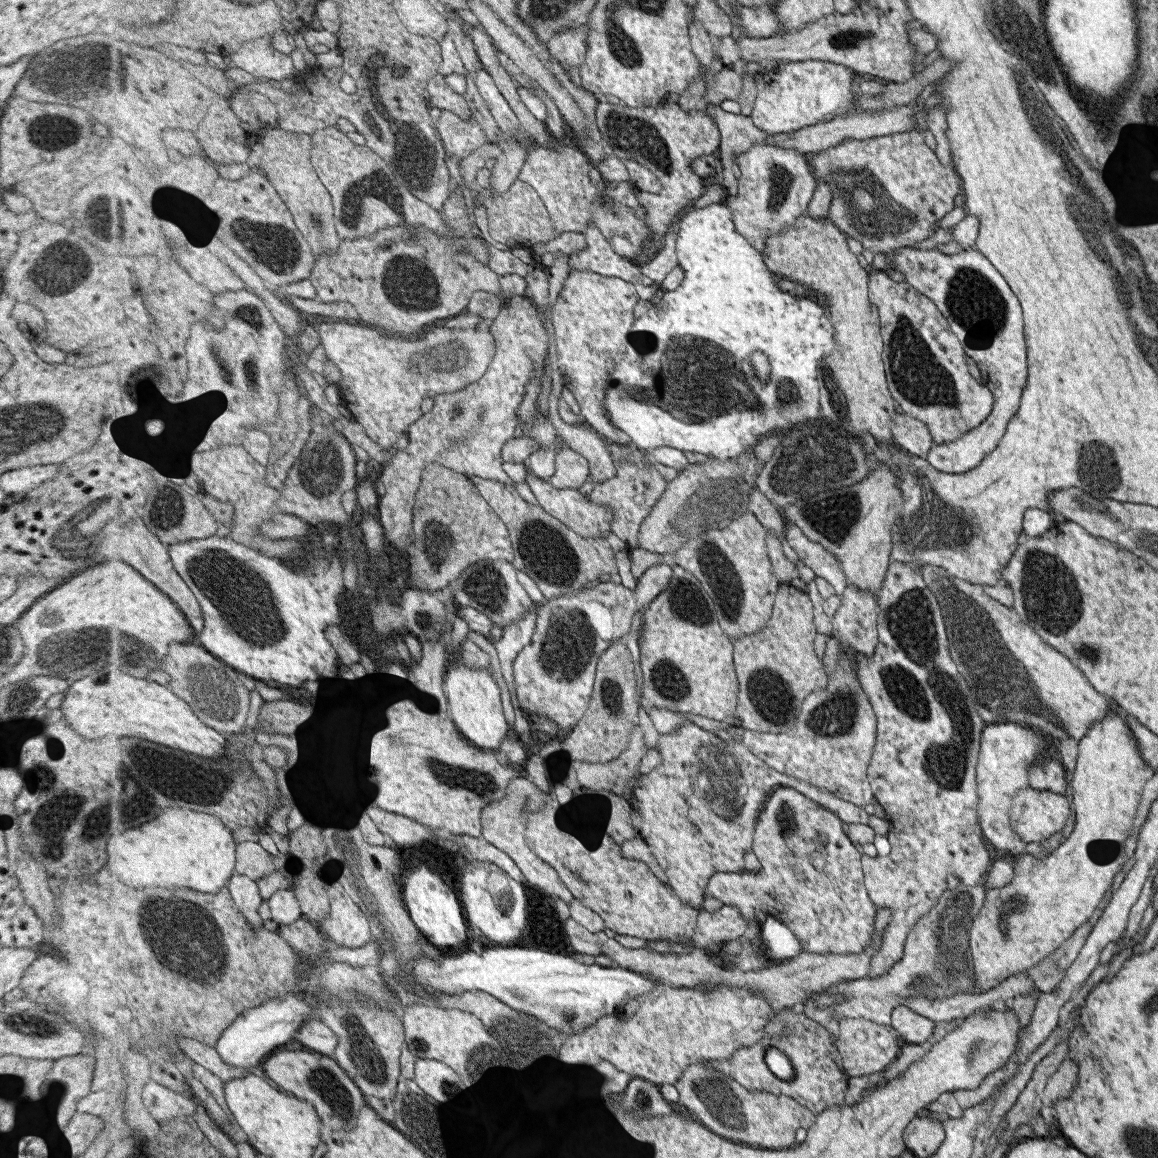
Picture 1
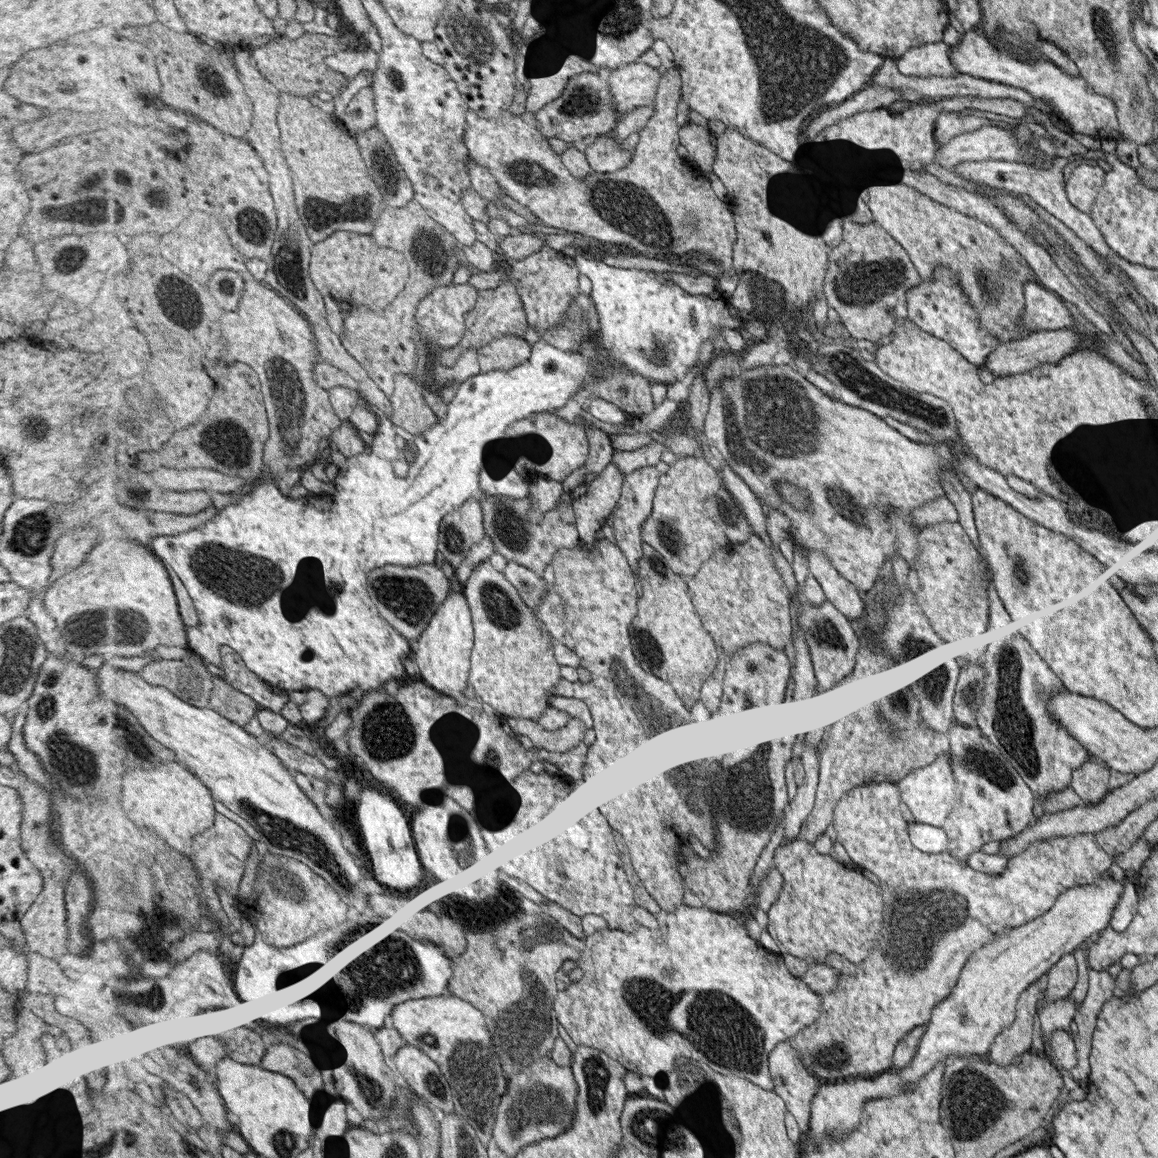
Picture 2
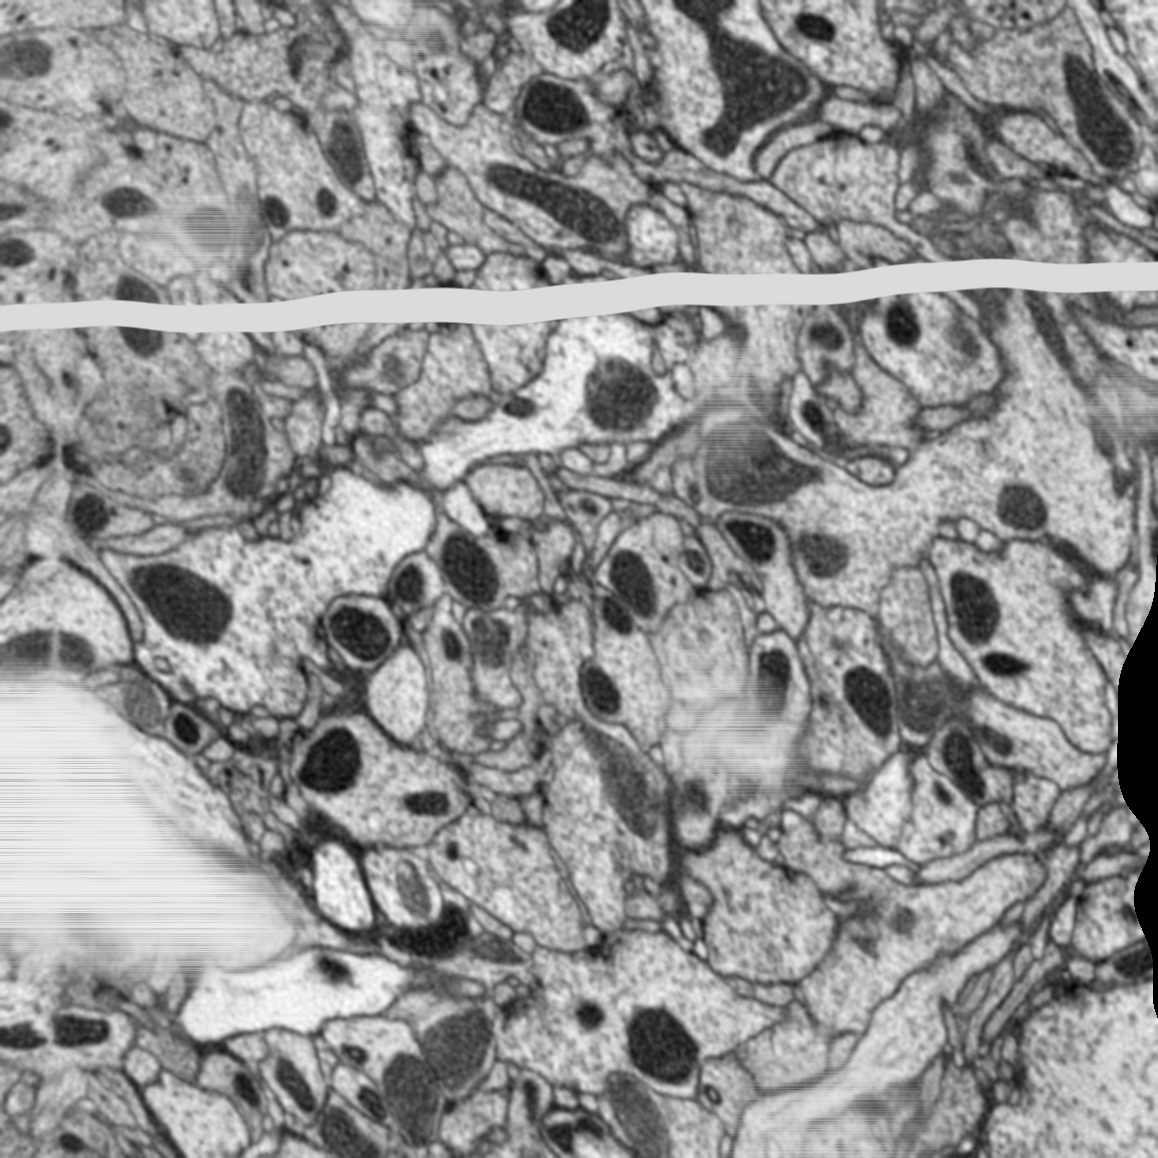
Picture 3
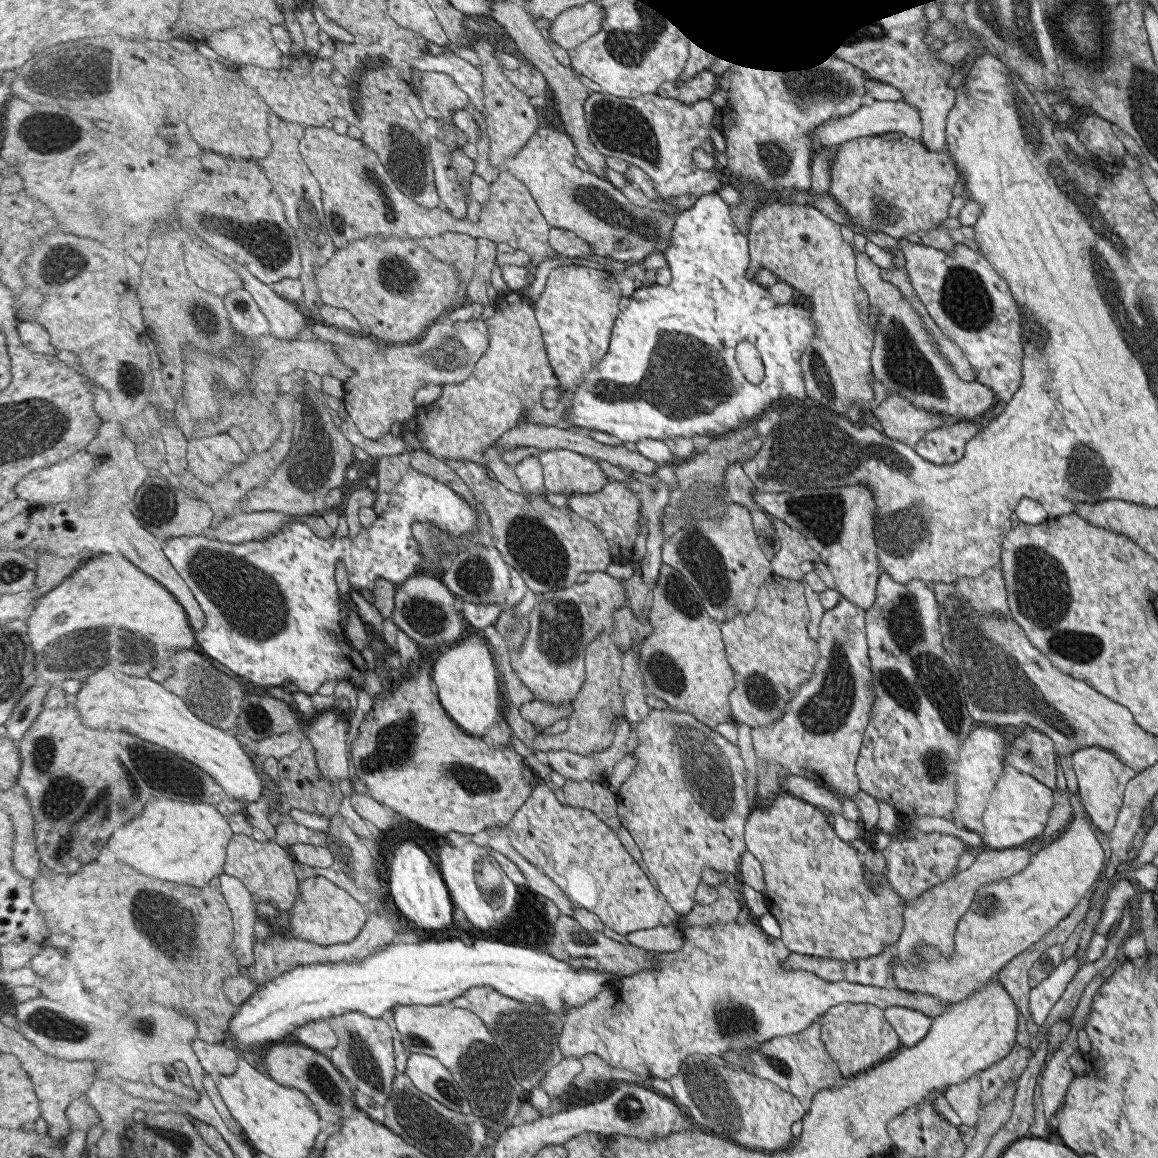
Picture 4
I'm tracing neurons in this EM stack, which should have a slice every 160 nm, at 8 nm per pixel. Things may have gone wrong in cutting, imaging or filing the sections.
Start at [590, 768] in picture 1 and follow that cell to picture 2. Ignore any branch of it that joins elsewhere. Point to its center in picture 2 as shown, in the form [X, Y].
[565, 739]

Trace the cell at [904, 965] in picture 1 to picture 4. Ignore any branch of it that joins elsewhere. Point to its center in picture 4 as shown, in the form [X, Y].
[932, 919]

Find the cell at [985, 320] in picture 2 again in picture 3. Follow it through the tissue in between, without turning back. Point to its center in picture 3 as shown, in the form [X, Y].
[862, 242]

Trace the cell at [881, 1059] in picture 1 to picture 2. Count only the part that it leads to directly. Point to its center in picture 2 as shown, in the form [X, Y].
[938, 912]

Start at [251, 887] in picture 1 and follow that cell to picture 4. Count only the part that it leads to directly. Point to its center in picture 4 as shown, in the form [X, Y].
[241, 901]

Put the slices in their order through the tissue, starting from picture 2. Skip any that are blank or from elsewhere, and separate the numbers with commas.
2, 3, 4, 1

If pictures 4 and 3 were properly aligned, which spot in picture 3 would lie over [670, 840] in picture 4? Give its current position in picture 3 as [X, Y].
[607, 864]

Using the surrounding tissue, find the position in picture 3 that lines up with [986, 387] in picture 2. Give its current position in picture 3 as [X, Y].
[936, 429]

